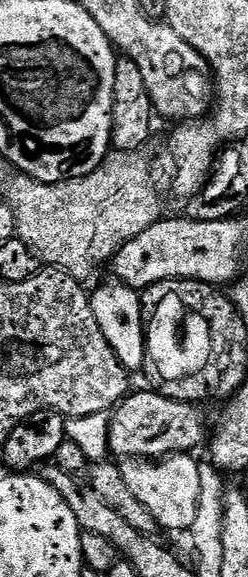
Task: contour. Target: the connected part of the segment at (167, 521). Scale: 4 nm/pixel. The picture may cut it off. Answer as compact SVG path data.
M192 454L170 455L164 459L156 461L152 459L127 459L120 464L123 473L123 481L127 481L131 491L139 497L139 501L143 501L143 505L147 505L147 509L157 519L160 528L166 527L169 531L189 531L193 522L197 520L199 513L199 499L201 493L200 477L201 463L193 460Z

